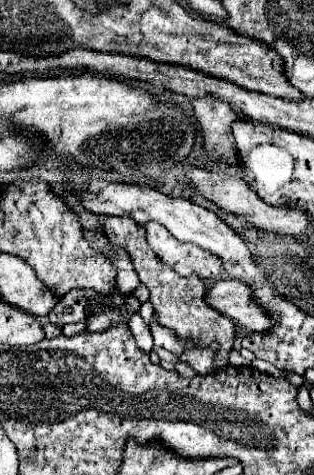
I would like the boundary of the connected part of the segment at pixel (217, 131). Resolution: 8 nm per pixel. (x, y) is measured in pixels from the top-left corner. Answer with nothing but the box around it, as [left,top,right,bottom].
[193,96,239,164]

